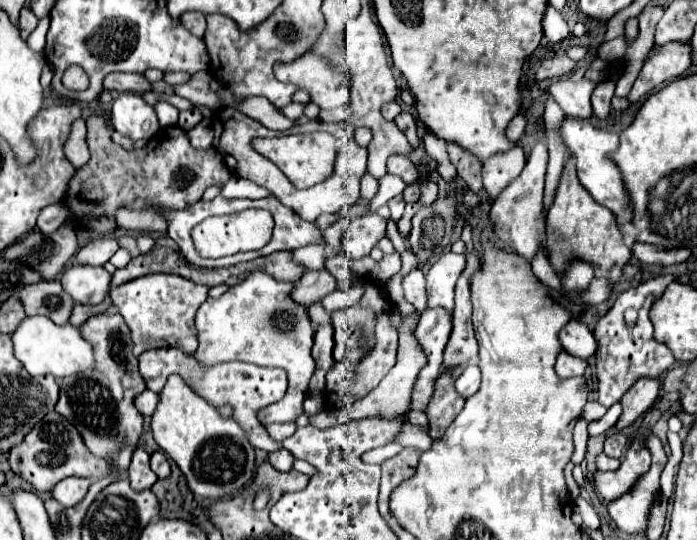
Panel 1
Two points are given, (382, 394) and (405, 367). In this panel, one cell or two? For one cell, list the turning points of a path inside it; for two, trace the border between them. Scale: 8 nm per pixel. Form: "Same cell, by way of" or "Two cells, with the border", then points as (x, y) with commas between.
Same cell, by way of (392, 381)

